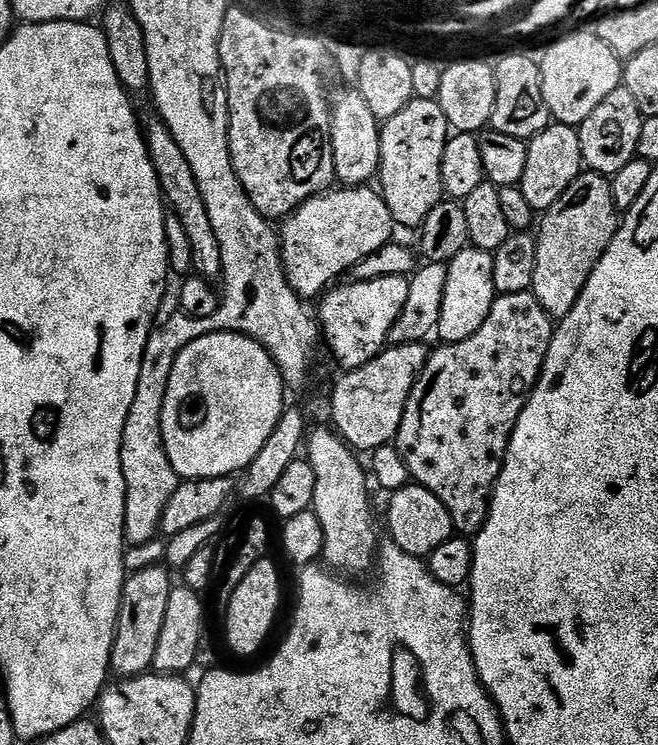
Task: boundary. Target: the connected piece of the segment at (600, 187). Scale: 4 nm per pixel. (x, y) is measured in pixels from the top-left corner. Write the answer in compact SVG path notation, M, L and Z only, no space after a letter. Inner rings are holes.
M581 171L566 194L543 213L541 220L544 221L540 224L540 232L535 233L536 265L530 290L542 310L559 322L574 310L574 302L578 302L594 266L598 266L602 254L620 229L621 217L614 206L611 179L596 172Z

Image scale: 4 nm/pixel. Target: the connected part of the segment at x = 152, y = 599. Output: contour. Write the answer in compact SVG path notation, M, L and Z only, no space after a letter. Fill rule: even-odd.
M152 564L125 579L112 647L111 671L117 677L143 676L152 668L154 650L158 650L158 638L162 634L162 622L166 622L166 602L170 602L174 587L172 576L167 572L169 569L161 567Z

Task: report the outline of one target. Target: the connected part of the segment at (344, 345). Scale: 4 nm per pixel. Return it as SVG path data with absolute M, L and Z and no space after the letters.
M395 276L352 280L347 283L336 286L341 288L333 287L323 293L319 301L318 327L323 339L328 339L328 348L332 351L333 358L341 364L341 369L351 370L366 366L366 362L384 351L389 343L391 327L398 321L398 316L402 314L402 308L406 304L409 281L403 276Z

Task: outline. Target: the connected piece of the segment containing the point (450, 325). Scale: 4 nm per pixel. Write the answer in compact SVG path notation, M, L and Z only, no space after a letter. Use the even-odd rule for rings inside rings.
M471 246L462 250L447 264L448 277L445 282L445 290L441 300L441 317L435 331L441 336L444 344L457 344L470 334L478 334L482 322L492 309L492 303L497 298L497 290L494 286L494 262L492 253L483 252Z

